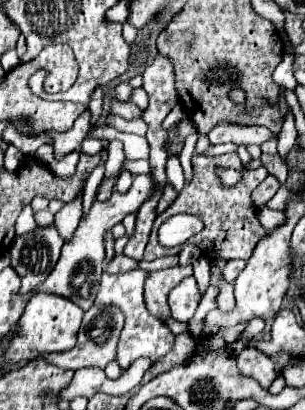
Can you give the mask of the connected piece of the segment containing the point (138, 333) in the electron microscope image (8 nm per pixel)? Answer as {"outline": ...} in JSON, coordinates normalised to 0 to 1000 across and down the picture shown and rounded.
{"outline":[[[466,656],[426,661],[426,666],[400,666],[400,671],[334,671],[334,690],[328,690],[328,710],[315,724],[315,739],[374,739],[387,744],[407,768],[413,768],[413,793],[400,802],[393,817],[393,841],[387,841],[387,890],[400,900],[400,910],[433,890],[433,880],[446,880],[452,871],[485,871],[505,885],[538,871],[538,861],[551,861],[551,851],[564,851],[564,832],[570,817],[564,807],[518,783],[511,773],[498,773],[472,744],[472,671],[485,671]]]}

